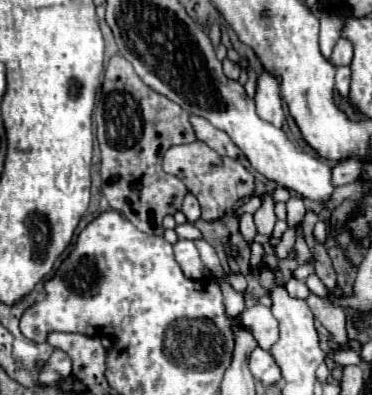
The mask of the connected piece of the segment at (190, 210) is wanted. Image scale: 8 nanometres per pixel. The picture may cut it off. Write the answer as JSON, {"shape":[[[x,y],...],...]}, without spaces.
{"shape":[[[187,193],[187,195],[185,195],[183,213],[185,213],[185,217],[187,217],[189,223],[193,223],[193,221],[199,219],[199,215],[201,215],[201,213],[199,213],[199,203],[197,203],[197,199],[195,199],[193,193]]]}

